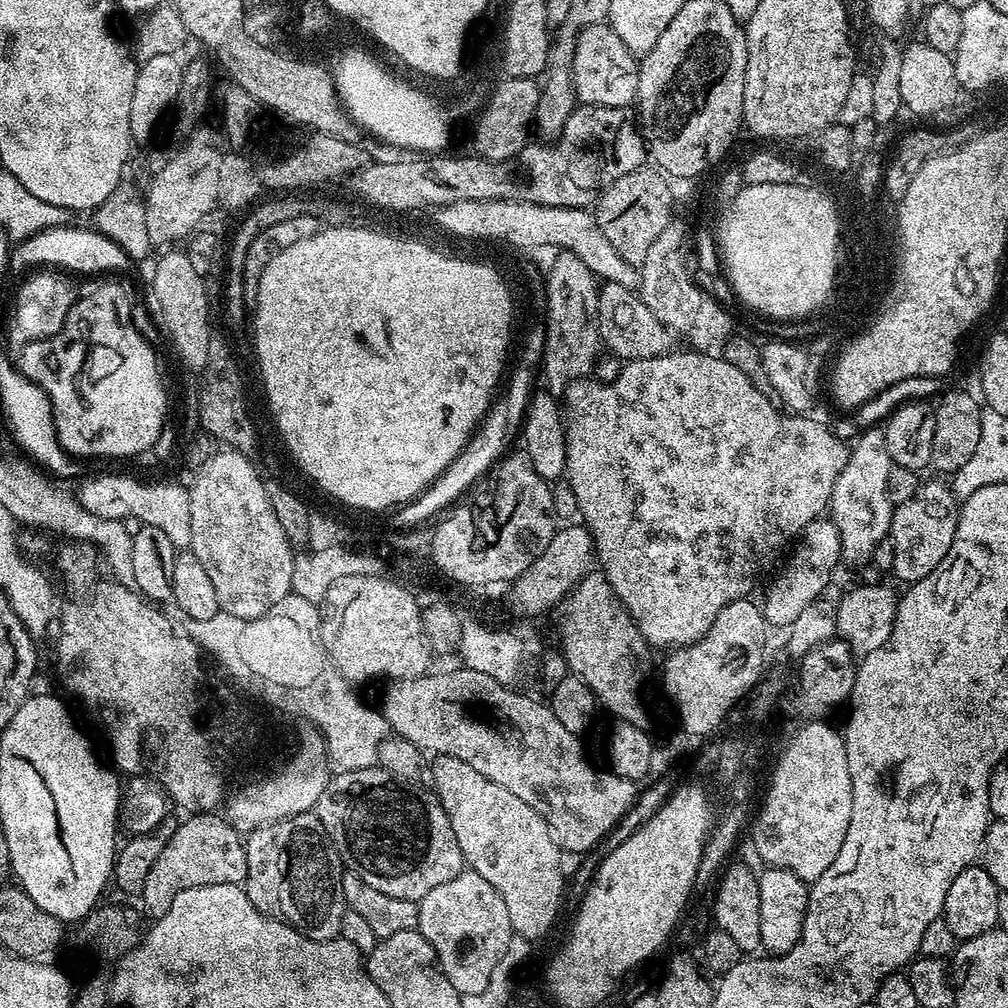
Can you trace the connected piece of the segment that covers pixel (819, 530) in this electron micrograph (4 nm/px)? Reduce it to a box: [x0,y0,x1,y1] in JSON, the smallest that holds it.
[762,516,841,627]

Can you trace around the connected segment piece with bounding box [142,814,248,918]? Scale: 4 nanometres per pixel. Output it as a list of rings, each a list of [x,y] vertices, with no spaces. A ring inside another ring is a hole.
[[[192,814],[180,820],[178,830],[174,830],[174,838],[162,846],[162,854],[158,854],[158,862],[150,868],[150,874],[146,876],[142,899],[144,899],[143,911],[149,912],[152,918],[159,918],[170,910],[174,898],[182,894],[184,890],[198,888],[200,886],[222,886],[223,884],[243,885],[248,879],[248,850],[241,833],[237,832],[223,815],[217,814]]]

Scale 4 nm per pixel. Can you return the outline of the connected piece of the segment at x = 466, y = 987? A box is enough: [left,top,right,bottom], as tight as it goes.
[418,870,514,996]

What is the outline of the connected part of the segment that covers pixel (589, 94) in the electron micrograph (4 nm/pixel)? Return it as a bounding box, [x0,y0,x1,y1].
[572,22,640,108]

